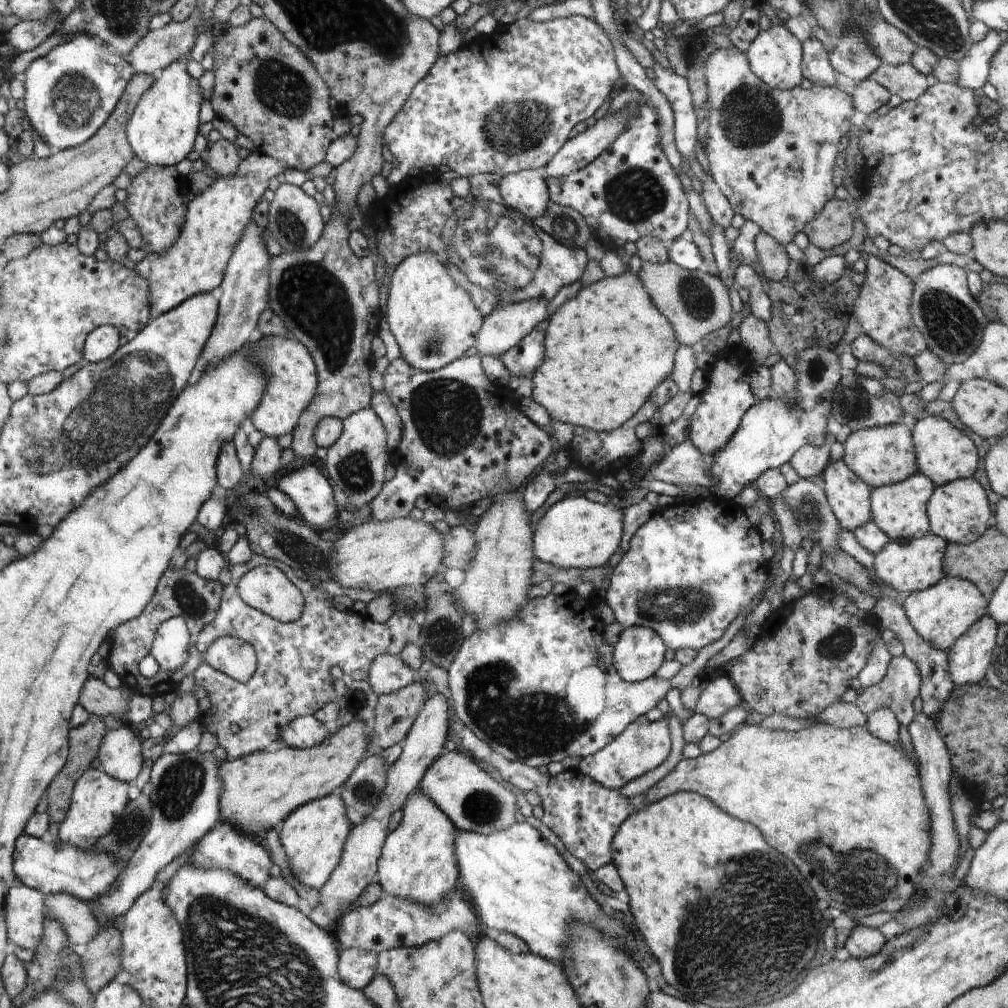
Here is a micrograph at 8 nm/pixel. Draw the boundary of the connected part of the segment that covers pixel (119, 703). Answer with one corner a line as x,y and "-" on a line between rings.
94,675
91,680
86,682
86,688
79,698
79,704
82,705
89,715
118,717
120,720
128,723
126,717
126,707
128,700
134,694
127,694
122,688
108,688
102,680
98,680

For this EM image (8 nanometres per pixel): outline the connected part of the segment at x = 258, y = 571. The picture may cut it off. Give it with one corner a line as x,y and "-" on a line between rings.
260,565
244,573
238,589
248,606
280,622
298,620
304,609
305,600
298,587
283,570
272,565

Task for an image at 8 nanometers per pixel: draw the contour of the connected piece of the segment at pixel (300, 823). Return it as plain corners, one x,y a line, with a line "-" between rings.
328,795
299,806
282,823
279,839
289,856
293,875
308,889
322,889
342,861
343,848
350,836
347,805
343,798

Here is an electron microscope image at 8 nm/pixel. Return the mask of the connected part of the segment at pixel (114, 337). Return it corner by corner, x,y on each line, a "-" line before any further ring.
112,325
97,326
88,333
83,346
83,358
97,363
112,356
120,346
119,329

